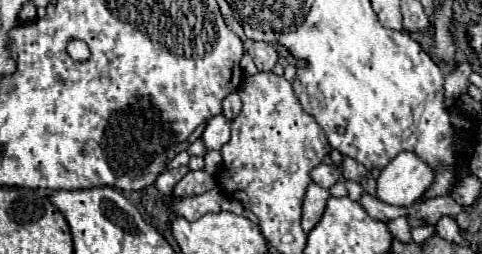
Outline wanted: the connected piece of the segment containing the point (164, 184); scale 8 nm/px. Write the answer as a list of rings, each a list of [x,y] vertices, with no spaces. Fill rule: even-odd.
[[[178,167],[178,169],[172,169],[172,171],[162,171],[162,173],[156,177],[154,187],[156,187],[160,193],[170,193],[170,191],[174,189],[174,185],[176,185],[188,171],[190,171],[188,167]]]

